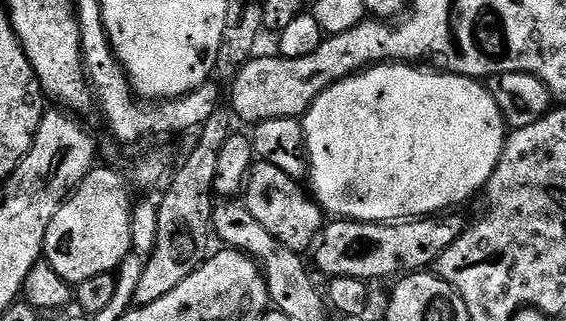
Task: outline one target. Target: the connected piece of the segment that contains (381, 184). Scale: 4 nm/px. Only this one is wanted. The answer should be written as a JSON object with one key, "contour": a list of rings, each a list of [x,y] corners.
{"contour":[[[381,63],[373,65],[348,79],[338,81],[330,89],[326,89],[310,105],[310,109],[302,117],[304,124],[304,148],[308,151],[308,174],[312,179],[311,194],[329,216],[336,219],[350,219],[353,223],[395,223],[409,219],[427,219],[441,213],[460,209],[476,194],[487,188],[490,177],[502,157],[502,149],[506,138],[504,114],[498,109],[498,101],[488,91],[481,80],[468,79],[465,75],[450,75],[435,69],[421,69],[406,63]]]}

